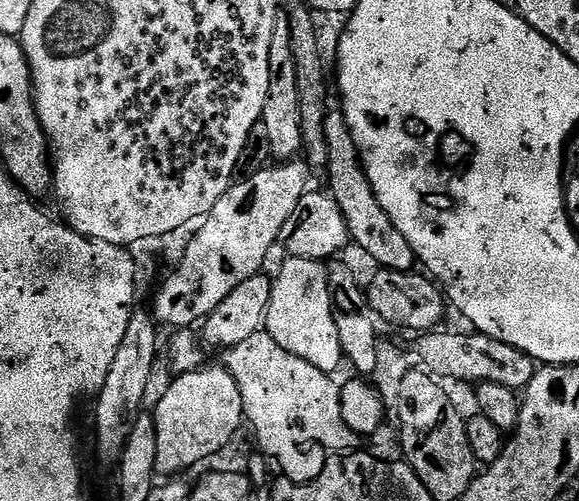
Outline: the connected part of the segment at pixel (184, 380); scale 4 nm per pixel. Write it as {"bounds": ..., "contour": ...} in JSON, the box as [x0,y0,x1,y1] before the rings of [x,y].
{"bounds":[152,365,245,477],"contour":[[[202,365],[195,371],[183,371],[166,389],[152,412],[158,439],[156,470],[165,477],[173,477],[184,467],[193,467],[204,459],[217,457],[223,448],[238,437],[237,430],[245,419],[243,397],[235,377],[224,366]]]}

